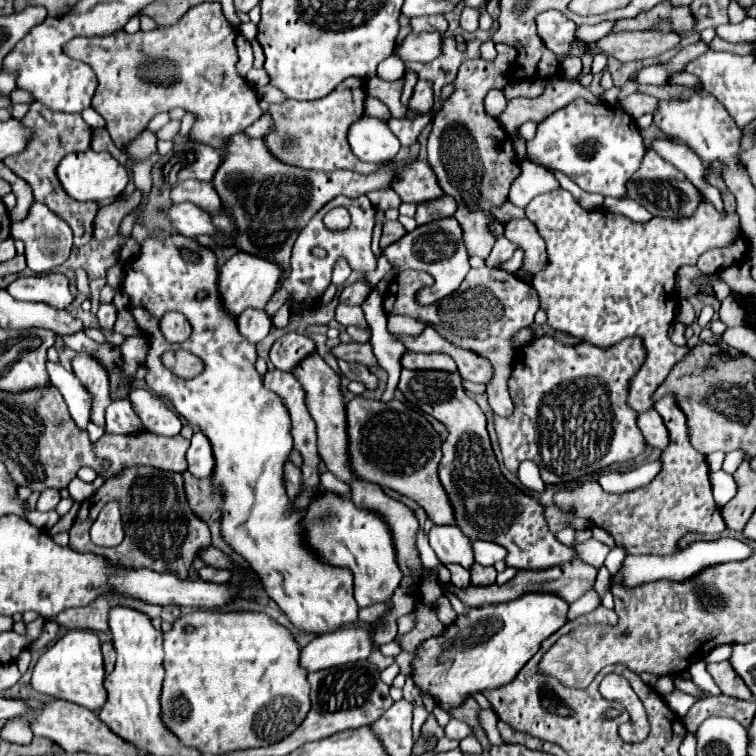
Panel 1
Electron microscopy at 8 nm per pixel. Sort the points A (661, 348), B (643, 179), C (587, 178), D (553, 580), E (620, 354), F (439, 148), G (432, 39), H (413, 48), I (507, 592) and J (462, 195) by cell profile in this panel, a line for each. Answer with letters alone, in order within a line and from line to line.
A
B
C
D I
E
F J
G H

